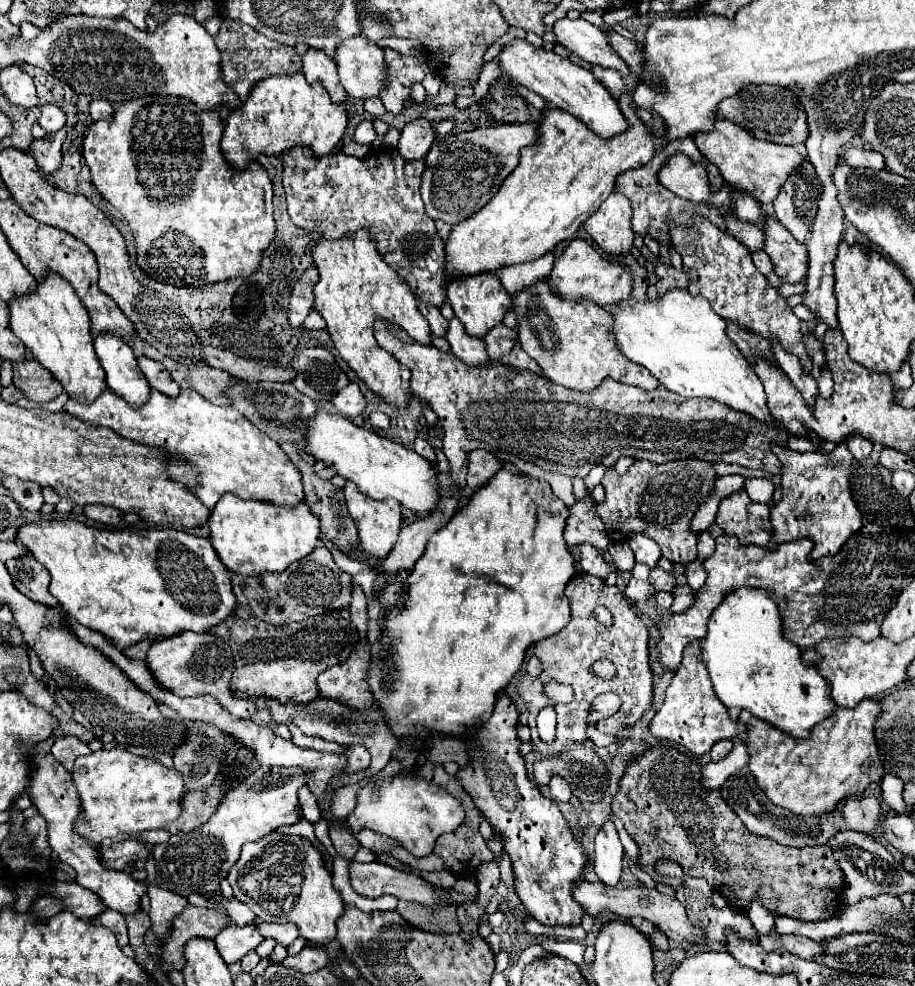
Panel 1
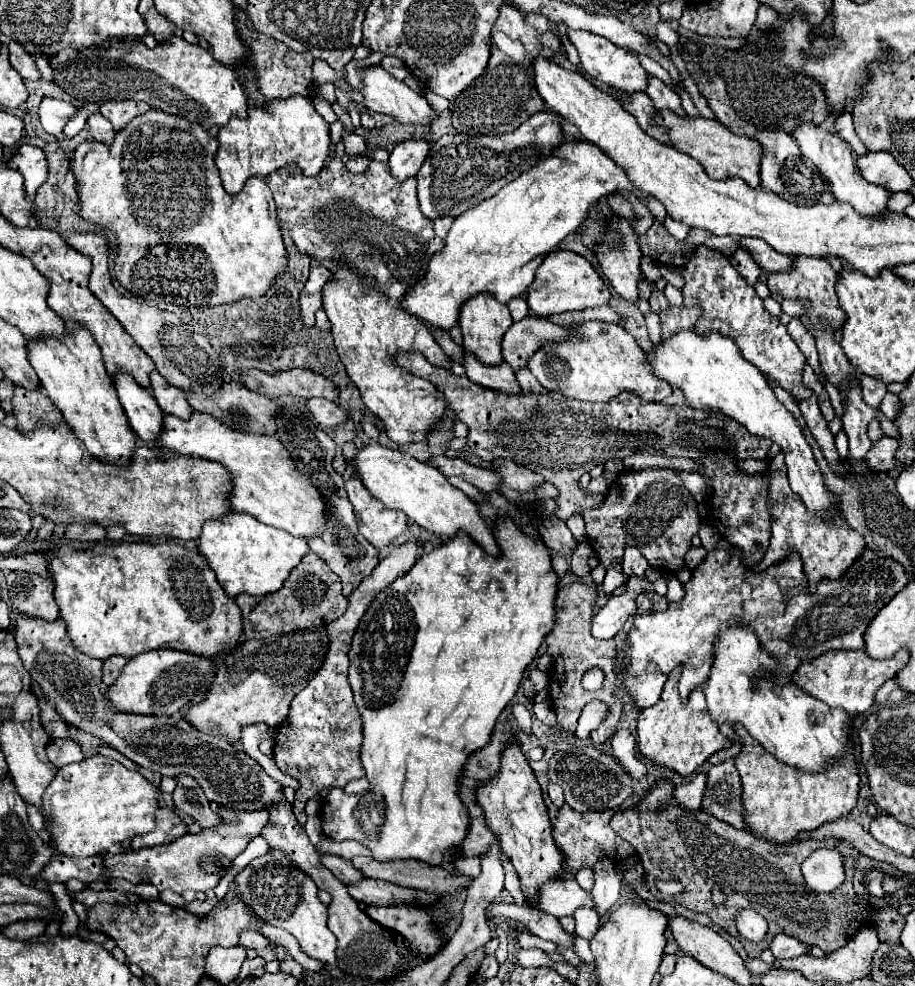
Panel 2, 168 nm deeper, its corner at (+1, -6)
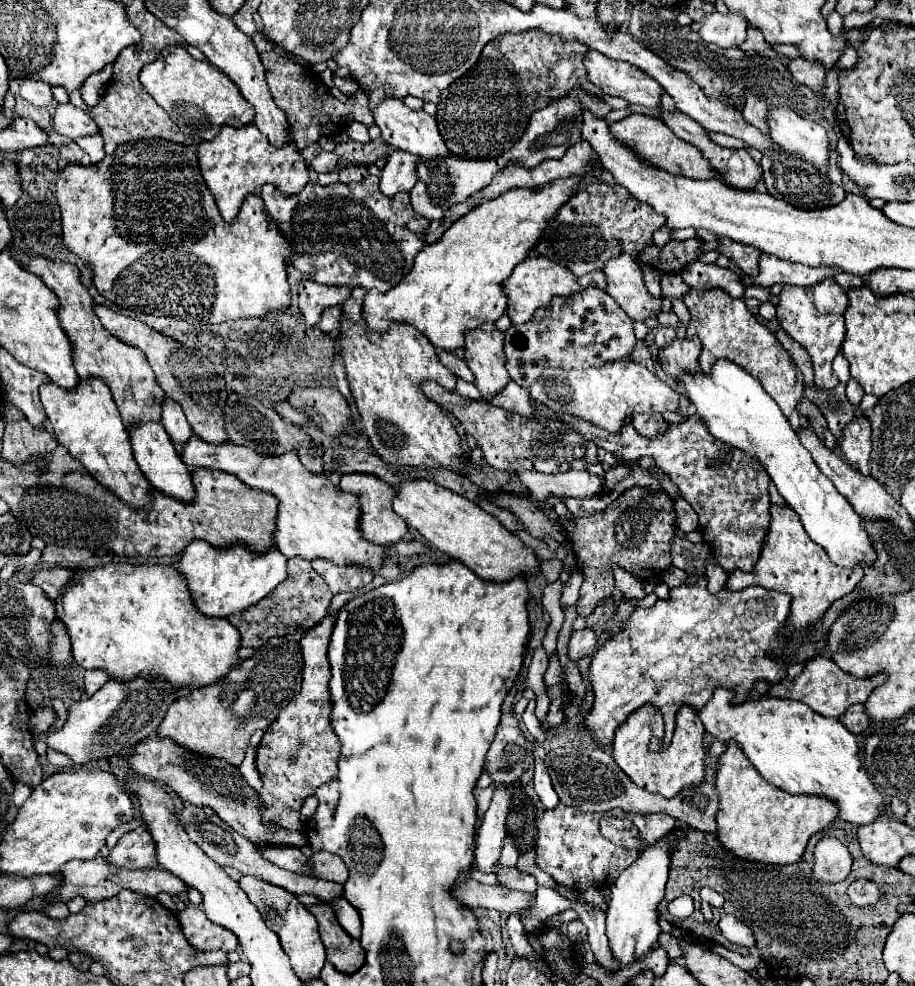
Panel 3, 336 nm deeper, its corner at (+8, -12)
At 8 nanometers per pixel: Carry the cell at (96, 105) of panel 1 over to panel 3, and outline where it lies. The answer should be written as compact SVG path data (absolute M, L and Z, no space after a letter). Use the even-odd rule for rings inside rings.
M86 135L86 137L78 137L76 143L80 145L80 149L84 153L90 155L90 163L98 163L106 153L104 153L104 143L102 143L102 135Z

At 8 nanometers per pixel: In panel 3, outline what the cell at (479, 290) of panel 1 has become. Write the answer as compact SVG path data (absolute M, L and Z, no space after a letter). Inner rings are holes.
M490 321L486 327L476 327L466 331L466 363L474 373L474 385L480 389L482 399L488 399L502 391L510 381L504 367L504 333L496 329Z

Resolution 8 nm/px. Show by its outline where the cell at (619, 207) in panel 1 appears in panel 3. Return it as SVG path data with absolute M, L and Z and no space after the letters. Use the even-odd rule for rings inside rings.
M632 255L626 259L610 259L604 265L606 293L610 293L626 315L644 321L660 311L660 299L652 299L642 281L642 269Z

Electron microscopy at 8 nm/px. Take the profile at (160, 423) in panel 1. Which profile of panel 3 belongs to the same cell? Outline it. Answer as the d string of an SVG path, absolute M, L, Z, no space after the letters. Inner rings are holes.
M196 433L182 445L180 459L188 469L198 467L212 467L226 473L236 475L242 483L252 489L260 489L272 493L278 499L278 517L276 517L276 531L272 533L276 547L286 557L304 557L312 561L314 557L324 557L334 561L336 565L366 565L376 569L384 563L386 547L368 543L358 531L358 499L352 493L344 493L336 489L326 475L316 475L308 471L294 451L284 455L260 455L248 447L234 445L234 443L206 443L198 439Z

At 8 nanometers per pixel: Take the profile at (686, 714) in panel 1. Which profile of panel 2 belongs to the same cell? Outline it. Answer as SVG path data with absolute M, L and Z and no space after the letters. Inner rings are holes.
M673 669L673 673L669 673L667 683L661 691L659 703L641 711L641 715L637 719L637 749L651 763L655 763L659 767L667 767L667 769L679 773L681 777L689 777L713 753L731 747L731 741L727 737L723 737L719 733L719 727L715 725L715 721L711 721L711 717L705 709L703 689L695 689L689 695L687 705L681 703L679 693L677 693L679 671L681 669Z

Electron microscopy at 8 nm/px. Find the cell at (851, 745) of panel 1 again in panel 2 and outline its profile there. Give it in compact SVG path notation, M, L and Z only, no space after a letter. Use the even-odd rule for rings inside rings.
M735 725L733 729L743 741L743 749L735 757L735 767L743 785L743 817L745 825L759 837L775 845L787 845L793 843L801 831L815 831L827 821L847 817L857 805L859 775L853 749L847 749L841 763L829 767L825 773L807 775L777 761L771 753L765 753L765 749L749 737L743 725Z

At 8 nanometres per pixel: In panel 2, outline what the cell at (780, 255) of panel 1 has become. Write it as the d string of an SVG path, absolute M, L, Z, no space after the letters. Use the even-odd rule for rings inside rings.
M793 257L793 273L769 273L767 287L779 293L783 299L801 299L805 303L805 315L801 321L811 321L813 327L825 325L833 335L837 335L847 319L845 311L841 309L835 293L835 285L839 281L839 273L829 265L827 259L819 257Z

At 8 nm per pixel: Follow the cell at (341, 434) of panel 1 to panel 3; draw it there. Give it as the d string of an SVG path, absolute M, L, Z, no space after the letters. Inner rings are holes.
M430 479L402 481L394 491L392 509L400 517L404 517L408 527L414 527L426 541L430 541L442 553L448 553L452 559L462 561L482 579L510 581L516 575L534 573L540 565L532 549L524 547L514 533L498 523L498 519L482 511L466 497L440 487Z

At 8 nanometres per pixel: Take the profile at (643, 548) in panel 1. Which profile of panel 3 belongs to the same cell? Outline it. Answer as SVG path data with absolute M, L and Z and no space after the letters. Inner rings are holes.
M612 567L614 571L614 579L616 579L616 587L620 587L620 591L630 597L630 599L640 599L646 593L642 591L642 581L630 573L626 573L626 569L622 567Z

